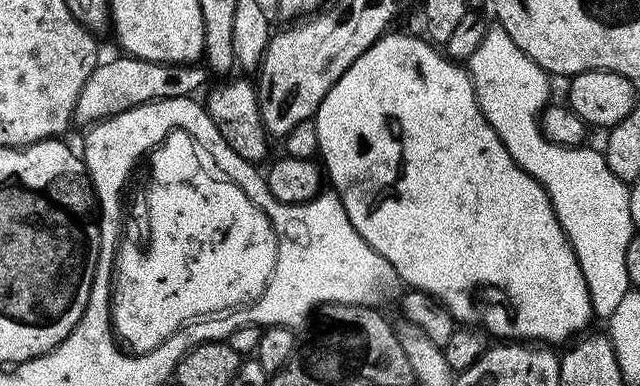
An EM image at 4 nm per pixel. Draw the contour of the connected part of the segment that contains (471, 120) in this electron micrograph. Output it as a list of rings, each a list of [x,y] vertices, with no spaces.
[[[387,32],[376,39],[372,48],[368,48],[368,52],[364,52],[350,65],[348,72],[344,72],[344,76],[336,80],[328,96],[324,96],[317,114],[312,119],[316,124],[318,154],[325,177],[329,185],[330,182],[334,185],[331,186],[333,193],[337,194],[344,204],[344,212],[348,212],[352,228],[360,232],[362,239],[381,258],[386,258],[388,264],[392,264],[399,279],[403,283],[407,282],[405,285],[409,289],[419,290],[442,301],[455,323],[477,328],[494,340],[569,343],[589,327],[586,325],[592,322],[594,309],[590,303],[588,284],[584,284],[584,272],[580,272],[580,264],[569,240],[566,239],[566,233],[556,220],[556,212],[544,188],[535,178],[528,176],[528,172],[524,172],[524,168],[520,168],[516,160],[512,160],[512,156],[508,156],[508,148],[504,148],[500,136],[496,136],[496,132],[480,112],[469,73],[459,63],[447,58],[435,43],[425,37],[394,33]]]

